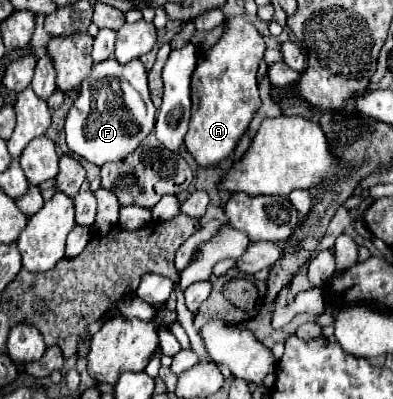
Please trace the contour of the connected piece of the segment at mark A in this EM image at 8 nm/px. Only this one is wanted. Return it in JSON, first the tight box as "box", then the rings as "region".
{"box":[185,18,265,168],"region":[[[233,18],[225,24],[227,30],[221,40],[199,56],[191,80],[193,116],[185,136],[185,146],[201,168],[213,168],[229,158],[261,106],[257,92],[257,68],[263,60],[265,42],[245,18]]]}

